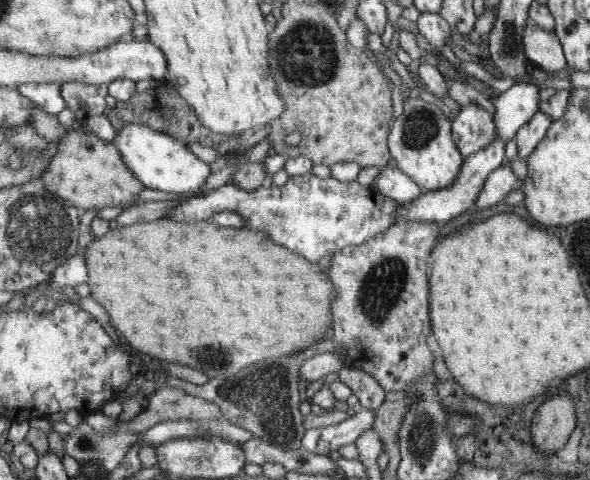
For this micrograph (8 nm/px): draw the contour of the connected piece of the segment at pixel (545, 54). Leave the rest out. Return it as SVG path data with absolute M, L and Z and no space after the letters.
M528 18L520 37L520 46L523 48L526 61L544 71L563 70L567 64L556 37L552 31L542 30Z

